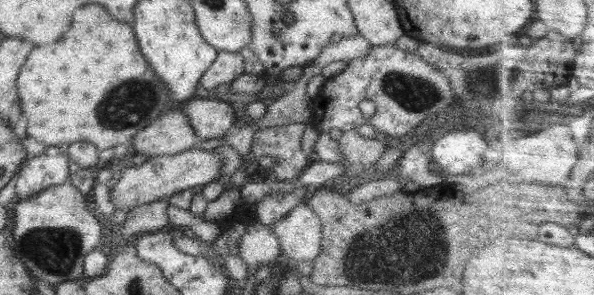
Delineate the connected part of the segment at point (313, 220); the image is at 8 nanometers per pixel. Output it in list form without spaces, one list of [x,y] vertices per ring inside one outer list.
[[[300,203],[283,219],[269,226],[281,246],[281,251],[303,263],[313,263],[321,251],[321,219],[307,203]]]

